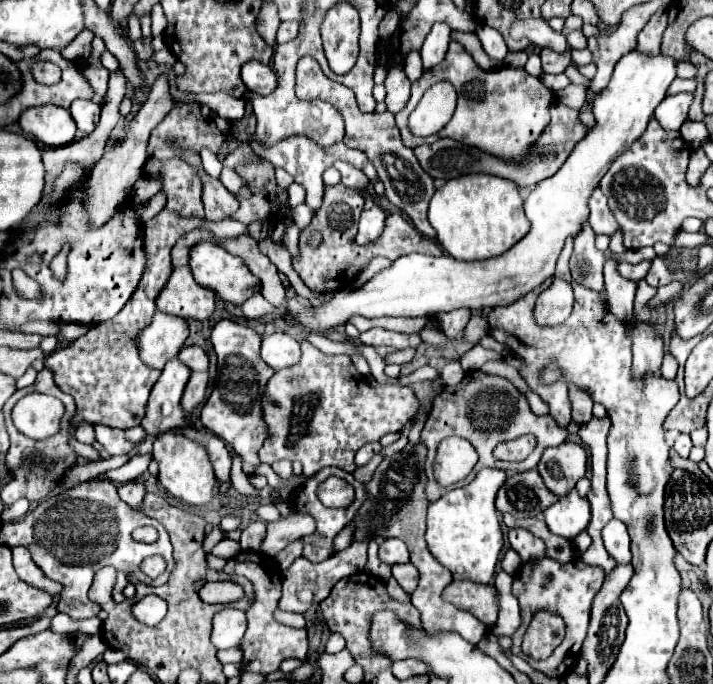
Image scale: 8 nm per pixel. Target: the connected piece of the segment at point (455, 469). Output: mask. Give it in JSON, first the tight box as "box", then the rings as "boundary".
{"box":[433,436,477,486],"boundary":[[[459,436],[443,438],[437,446],[437,456],[433,462],[435,480],[441,486],[457,484],[469,476],[475,464],[477,464],[477,452],[471,446],[471,442]]]}

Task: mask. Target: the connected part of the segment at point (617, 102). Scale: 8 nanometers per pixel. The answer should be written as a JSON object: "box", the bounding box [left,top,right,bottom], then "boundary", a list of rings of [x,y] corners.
{"box":[287,50,675,334],"boundary":[[[637,50],[625,54],[619,58],[615,64],[615,72],[611,76],[611,82],[605,90],[595,94],[593,98],[593,116],[595,116],[595,126],[587,130],[587,136],[573,148],[571,156],[565,160],[565,164],[553,174],[551,178],[539,182],[527,196],[525,200],[525,214],[531,220],[531,230],[523,240],[519,240],[511,250],[497,258],[489,258],[483,262],[461,262],[455,260],[447,254],[443,256],[425,256],[425,254],[407,254],[401,256],[399,260],[393,262],[393,266],[381,270],[375,274],[369,282],[365,282],[361,288],[355,290],[337,290],[333,292],[333,298],[327,304],[321,306],[305,306],[299,300],[291,298],[287,300],[287,316],[291,320],[291,326],[295,326],[301,332],[319,332],[325,334],[329,328],[347,324],[353,316],[363,316],[363,318],[381,318],[381,316],[425,316],[431,318],[435,314],[451,312],[457,308],[469,308],[469,310],[481,310],[481,308],[495,308],[495,306],[507,306],[531,292],[535,286],[541,286],[547,278],[553,276],[555,272],[555,262],[563,250],[563,244],[569,236],[575,238],[579,234],[579,226],[587,222],[587,202],[591,198],[591,190],[599,186],[601,178],[609,170],[609,166],[615,162],[619,154],[623,154],[631,142],[635,142],[647,128],[647,122],[653,116],[653,110],[659,106],[659,102],[665,98],[667,86],[675,78],[675,60],[671,56],[645,56]]]}

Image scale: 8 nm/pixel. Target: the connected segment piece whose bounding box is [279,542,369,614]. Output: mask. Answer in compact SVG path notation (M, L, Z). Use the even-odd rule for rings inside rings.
M351 542L345 550L335 552L331 558L325 562L309 562L307 558L297 558L293 564L283 572L283 596L279 600L279 608L285 612L295 612L295 614L305 614L313 604L319 604L321 600L327 598L331 588L339 578L357 574L359 570L365 568L367 562L367 544L369 542Z

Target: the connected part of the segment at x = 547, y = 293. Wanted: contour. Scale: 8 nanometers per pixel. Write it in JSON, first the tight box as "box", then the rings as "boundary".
{"box":[535,278,573,326],"boundary":[[[553,278],[551,286],[545,288],[535,306],[535,320],[541,326],[557,326],[565,322],[573,308],[573,290],[565,280]]]}

